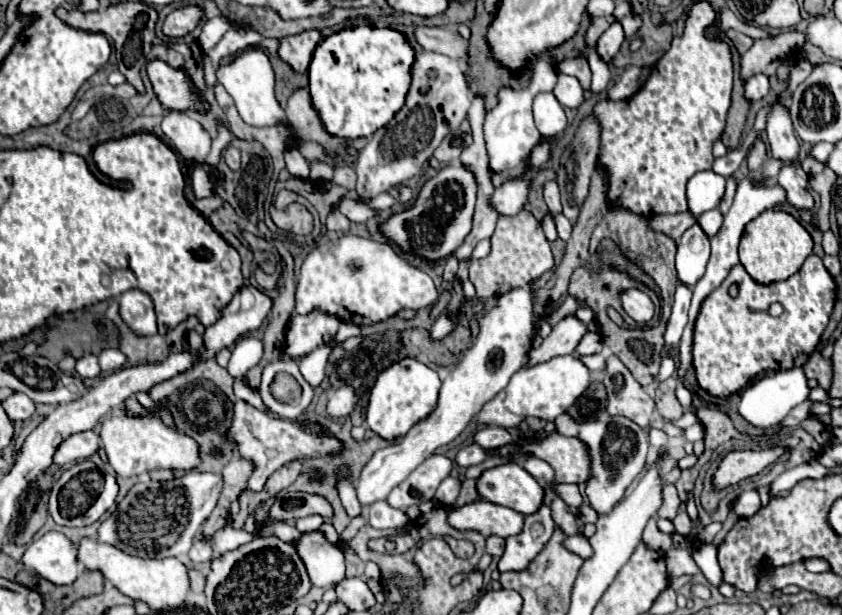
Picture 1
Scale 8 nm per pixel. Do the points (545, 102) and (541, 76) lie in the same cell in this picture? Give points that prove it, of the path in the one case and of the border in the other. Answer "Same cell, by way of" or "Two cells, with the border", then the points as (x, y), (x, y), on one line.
Two cells, with the border (543, 138), (543, 135), (540, 133), (540, 131), (538, 131), (538, 128), (536, 127), (533, 118), (533, 102), (534, 99), (541, 92), (553, 92)

